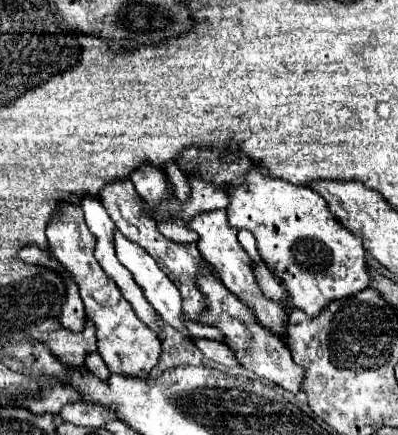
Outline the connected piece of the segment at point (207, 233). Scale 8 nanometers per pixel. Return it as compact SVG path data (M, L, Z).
M216 209L216 211L202 211L202 213L196 213L192 217L192 221L188 221L188 227L194 229L198 235L200 235L200 241L198 241L198 249L202 253L202 257L218 271L220 279L224 281L224 285L238 295L238 299L242 299L254 313L256 317L260 319L260 323L268 329L272 329L274 333L278 333L284 341L286 341L286 333L284 333L284 325L286 325L286 315L284 315L284 309L280 307L280 303L272 303L258 287L256 283L256 277L250 269L250 257L248 253L242 249L242 245L238 243L238 229L232 229L228 227L228 221L226 221L226 211L224 209Z

